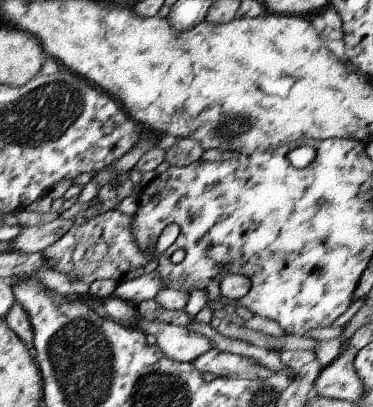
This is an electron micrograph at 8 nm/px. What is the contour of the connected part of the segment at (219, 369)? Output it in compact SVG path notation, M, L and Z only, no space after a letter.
M212 348L193 361L194 367L200 373L212 373L215 377L224 375L250 375L261 380L268 379L275 374L258 361L247 356L232 354Z

